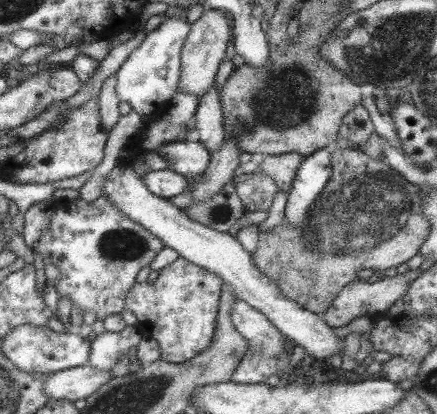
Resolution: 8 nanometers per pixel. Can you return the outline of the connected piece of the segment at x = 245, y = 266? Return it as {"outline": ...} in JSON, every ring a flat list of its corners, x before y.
{"outline":[[117,165,105,176,103,196,109,199,110,205,116,206,125,217,144,226,150,233,156,235,164,245,173,249,179,257,201,266,209,273,217,274,228,285,237,300,241,300,253,309,260,311,274,326,284,334,285,338,300,345,305,353,317,359,327,360,335,353,342,352,342,342,324,322,322,316,305,310,299,302,285,297,280,288,252,261,235,236,227,232,209,229,193,221,183,210,174,206,165,198,157,197,141,181,133,169,119,168]]}

